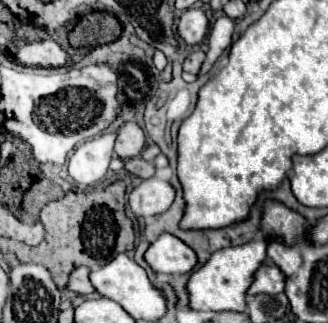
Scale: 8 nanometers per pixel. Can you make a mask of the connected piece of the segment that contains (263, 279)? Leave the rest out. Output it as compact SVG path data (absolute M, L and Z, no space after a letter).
M261 265L253 273L253 281L247 289L247 295L257 295L257 293L281 293L283 291L283 277L281 271L275 265Z

